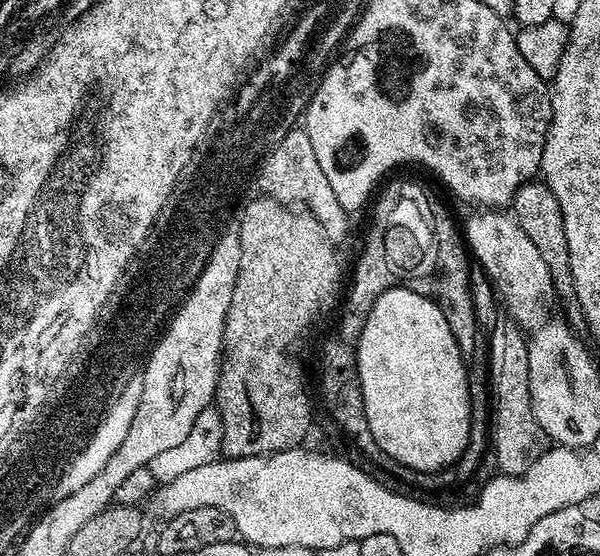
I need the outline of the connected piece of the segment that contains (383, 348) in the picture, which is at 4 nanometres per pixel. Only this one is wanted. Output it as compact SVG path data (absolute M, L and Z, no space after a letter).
M395 285L388 288L379 296L375 303L371 305L370 311L367 312L363 331L358 337L358 376L360 377L360 385L362 386L362 396L364 397L364 413L368 417L368 429L372 429L372 437L387 460L395 459L400 466L411 467L414 473L437 473L454 466L454 462L466 452L466 446L470 440L472 396L470 394L470 383L468 382L468 367L466 371L467 360L462 355L461 349L457 347L457 341L453 339L452 331L449 328L447 312L429 294L427 296L421 295L421 290L412 289L416 291L409 291L406 287L409 286Z

